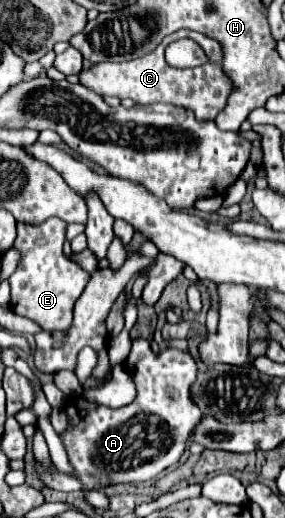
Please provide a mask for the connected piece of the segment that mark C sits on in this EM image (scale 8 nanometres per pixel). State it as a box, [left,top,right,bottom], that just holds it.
[79,29,231,119]

